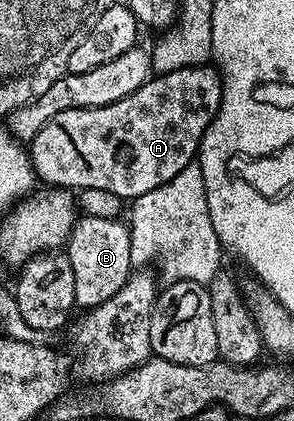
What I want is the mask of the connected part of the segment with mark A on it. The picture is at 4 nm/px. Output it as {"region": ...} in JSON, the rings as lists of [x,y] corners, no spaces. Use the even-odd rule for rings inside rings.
{"region":[[[199,64],[193,68],[174,70],[170,74],[162,74],[161,76],[153,75],[145,84],[138,86],[138,90],[134,90],[134,94],[130,94],[110,106],[75,108],[74,110],[62,110],[62,114],[54,114],[54,118],[50,118],[50,122],[46,122],[46,126],[42,126],[42,130],[38,130],[38,134],[33,138],[30,145],[32,170],[36,174],[37,181],[43,182],[45,180],[43,183],[53,188],[66,188],[69,190],[87,190],[93,188],[94,190],[102,190],[103,192],[114,194],[124,202],[137,200],[142,194],[150,194],[150,190],[162,186],[166,182],[170,182],[170,178],[174,178],[174,174],[178,174],[178,170],[189,167],[197,159],[204,132],[210,126],[212,119],[218,114],[218,106],[220,105],[221,98],[221,73],[215,67],[208,64]]]}

